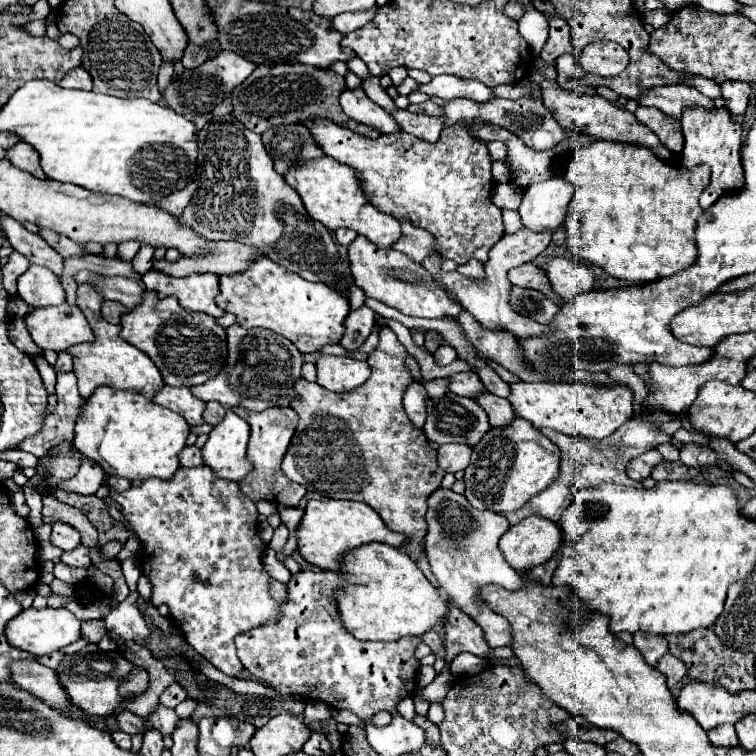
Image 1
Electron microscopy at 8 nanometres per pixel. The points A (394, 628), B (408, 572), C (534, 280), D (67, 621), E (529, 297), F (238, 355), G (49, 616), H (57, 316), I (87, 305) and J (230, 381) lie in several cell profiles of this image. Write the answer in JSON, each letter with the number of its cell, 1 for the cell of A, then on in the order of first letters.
{"A":1,"B":1,"C":2,"D":3,"E":4,"F":5,"G":3,"H":6,"I":7,"J":5}

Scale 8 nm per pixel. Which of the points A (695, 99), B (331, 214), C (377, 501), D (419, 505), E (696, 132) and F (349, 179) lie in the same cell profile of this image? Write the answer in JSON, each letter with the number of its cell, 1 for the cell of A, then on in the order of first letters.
{"A":1,"B":2,"C":3,"D":3,"E":4,"F":2}

